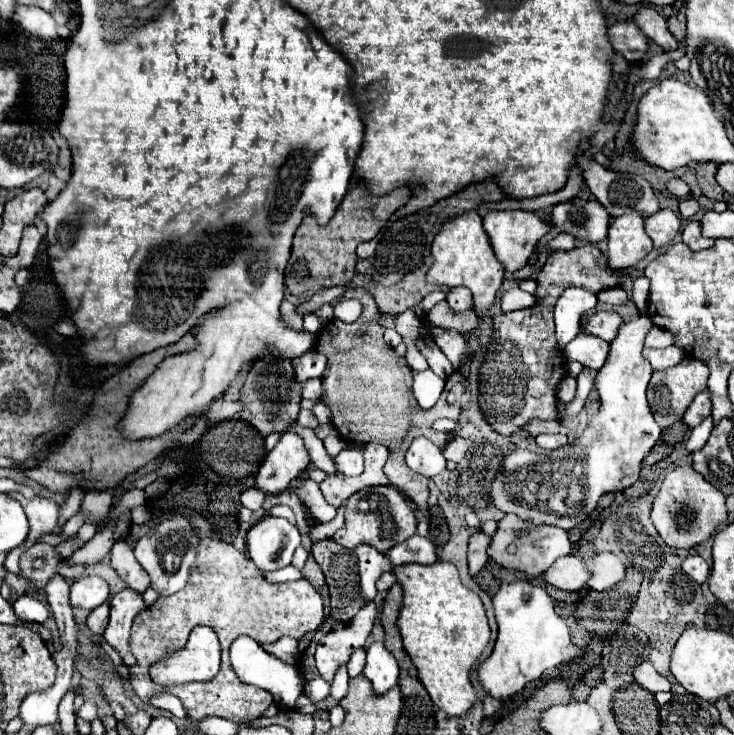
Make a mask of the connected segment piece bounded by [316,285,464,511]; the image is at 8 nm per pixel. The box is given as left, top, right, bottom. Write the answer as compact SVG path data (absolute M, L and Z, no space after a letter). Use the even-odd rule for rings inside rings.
M352 285L352 289L344 297L358 299L364 305L364 311L356 323L346 325L340 319L334 319L318 335L316 351L328 357L328 367L322 379L322 389L324 389L322 401L330 407L332 423L346 441L382 443L388 447L390 457L384 465L388 481L404 497L408 497L418 509L426 511L430 495L428 489L430 479L412 473L412 469L404 461L404 455L412 439L422 433L430 441L448 441L450 433L432 429L432 423L440 417L458 419L464 405L462 403L448 405L446 395L442 395L432 409L420 409L412 395L412 369L408 367L404 357L398 357L394 349L386 345L384 327L378 323L382 313L376 307L372 295L366 289Z

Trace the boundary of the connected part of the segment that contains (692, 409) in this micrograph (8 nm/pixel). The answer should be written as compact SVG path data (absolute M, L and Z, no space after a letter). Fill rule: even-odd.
M704 389L696 395L696 399L692 401L692 405L688 407L688 411L684 413L684 423L688 427L696 427L700 421L704 421L712 411L712 401L710 401L710 391Z

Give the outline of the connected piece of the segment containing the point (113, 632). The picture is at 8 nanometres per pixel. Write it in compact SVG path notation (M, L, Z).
M126 587L118 591L114 597L110 597L110 623L104 631L104 639L120 653L124 665L132 667L136 665L136 657L130 651L130 627L132 619L140 609L144 609L144 599L140 593L134 593L134 589Z

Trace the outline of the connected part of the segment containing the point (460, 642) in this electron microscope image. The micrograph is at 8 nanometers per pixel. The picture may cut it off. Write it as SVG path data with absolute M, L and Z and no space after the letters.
M436 561L428 567L404 565L394 569L394 575L404 589L398 629L422 685L444 713L468 713L476 703L470 671L478 665L478 659L490 641L490 627L478 593L462 585L458 569L450 561Z

